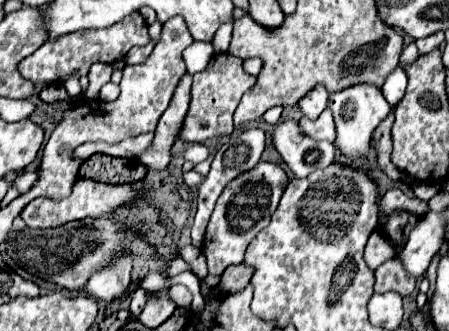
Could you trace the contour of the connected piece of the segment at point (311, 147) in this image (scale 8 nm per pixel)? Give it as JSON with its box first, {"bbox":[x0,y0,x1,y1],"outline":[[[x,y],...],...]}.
{"bbox":[273,120,335,178],"outline":[[[283,120],[273,128],[273,144],[297,178],[325,170],[335,162],[335,146],[307,138],[301,134],[295,120]]]}

